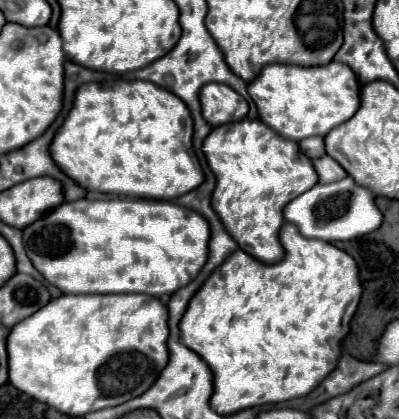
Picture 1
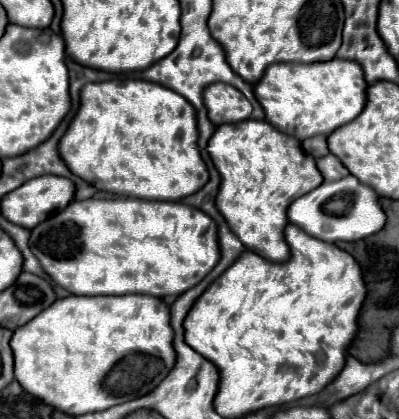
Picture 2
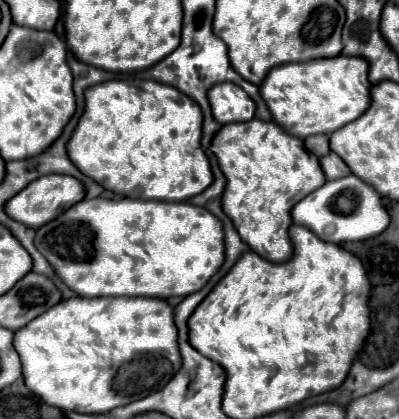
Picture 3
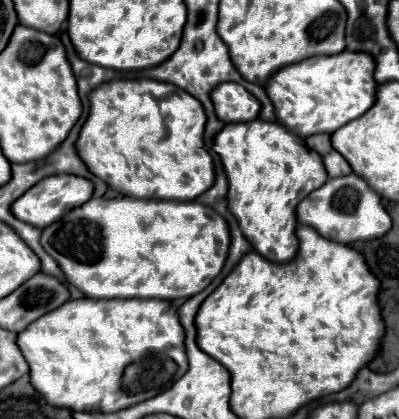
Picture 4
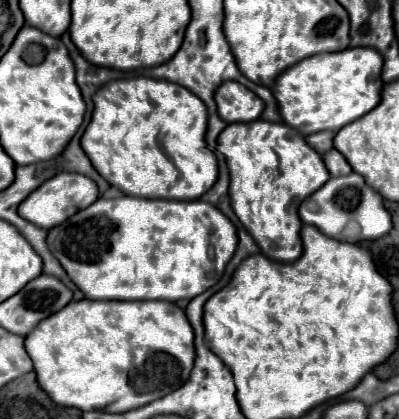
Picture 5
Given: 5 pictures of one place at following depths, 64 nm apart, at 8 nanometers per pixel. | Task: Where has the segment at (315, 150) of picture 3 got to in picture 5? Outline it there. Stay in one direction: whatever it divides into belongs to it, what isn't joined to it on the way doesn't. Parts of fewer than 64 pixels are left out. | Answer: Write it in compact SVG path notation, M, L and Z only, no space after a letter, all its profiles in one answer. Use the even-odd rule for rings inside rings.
M316 132L306 136L306 142L318 152L318 154L326 154L328 150L334 148L334 132Z

